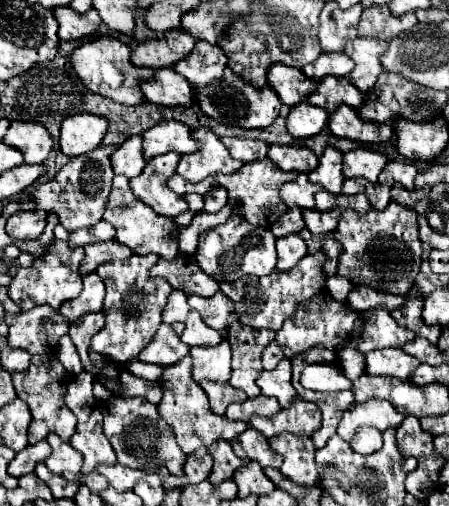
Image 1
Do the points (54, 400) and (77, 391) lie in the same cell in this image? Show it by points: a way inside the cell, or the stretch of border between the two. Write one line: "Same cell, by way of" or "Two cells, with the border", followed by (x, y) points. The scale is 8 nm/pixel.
Two cells, with the border (70, 442), (72, 435), (76, 433), (77, 419), (66, 407), (64, 397), (67, 391), (67, 384), (71, 382), (72, 377)

